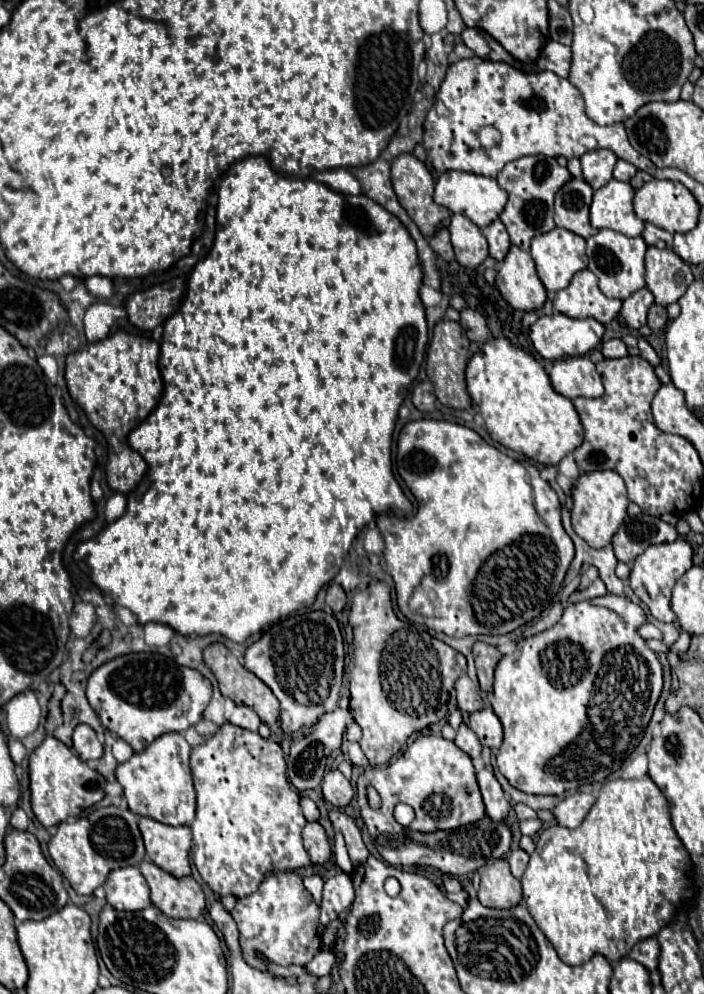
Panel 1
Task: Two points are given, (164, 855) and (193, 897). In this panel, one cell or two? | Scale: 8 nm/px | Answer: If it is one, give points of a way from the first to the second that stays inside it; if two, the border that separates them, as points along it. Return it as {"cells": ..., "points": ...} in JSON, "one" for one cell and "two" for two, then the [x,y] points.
{"cells":"two","points":[[147,858],[150,859],[151,862],[157,864],[159,868],[165,870],[165,872],[173,874],[173,876],[181,877],[194,874]]}

